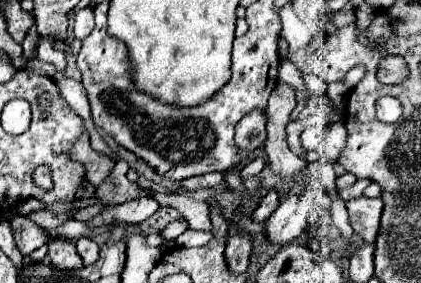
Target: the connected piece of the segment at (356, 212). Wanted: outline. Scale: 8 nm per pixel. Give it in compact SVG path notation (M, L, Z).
M365 195L347 201L351 227L363 241L375 243L377 233L379 233L383 207L385 207L383 199L369 199Z

